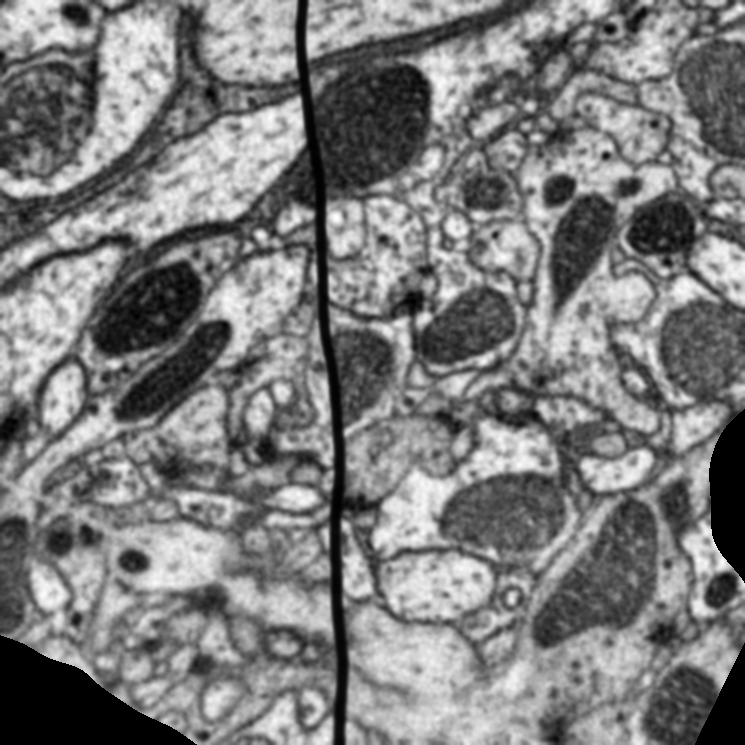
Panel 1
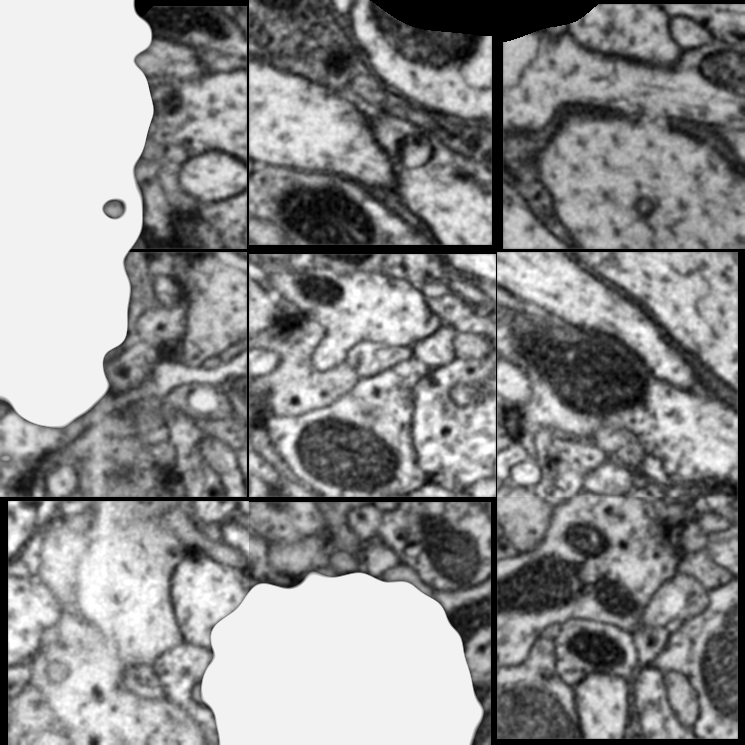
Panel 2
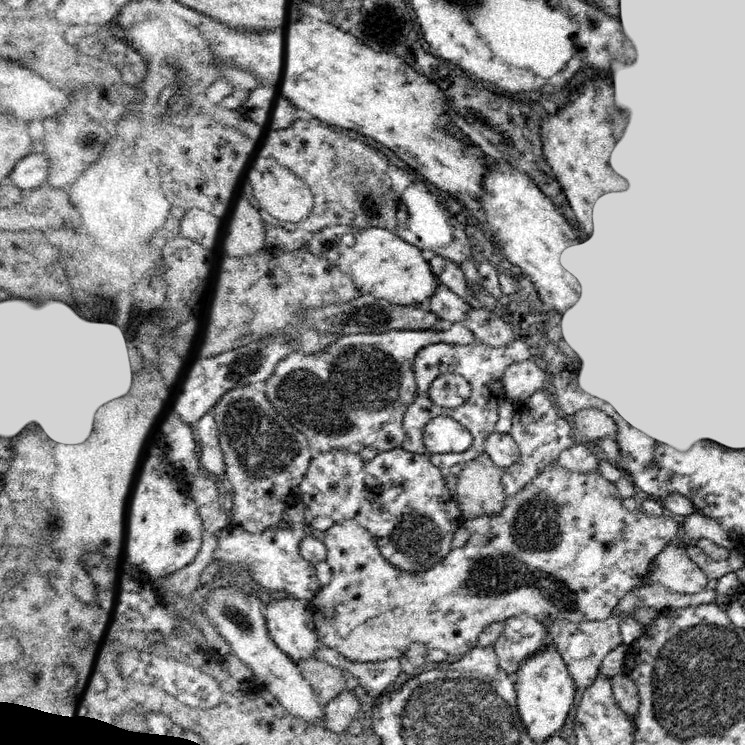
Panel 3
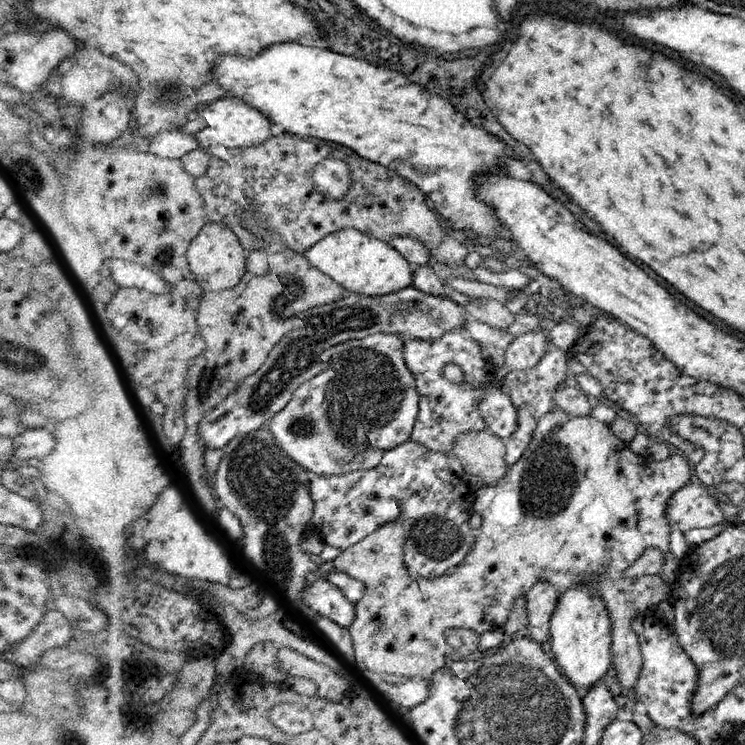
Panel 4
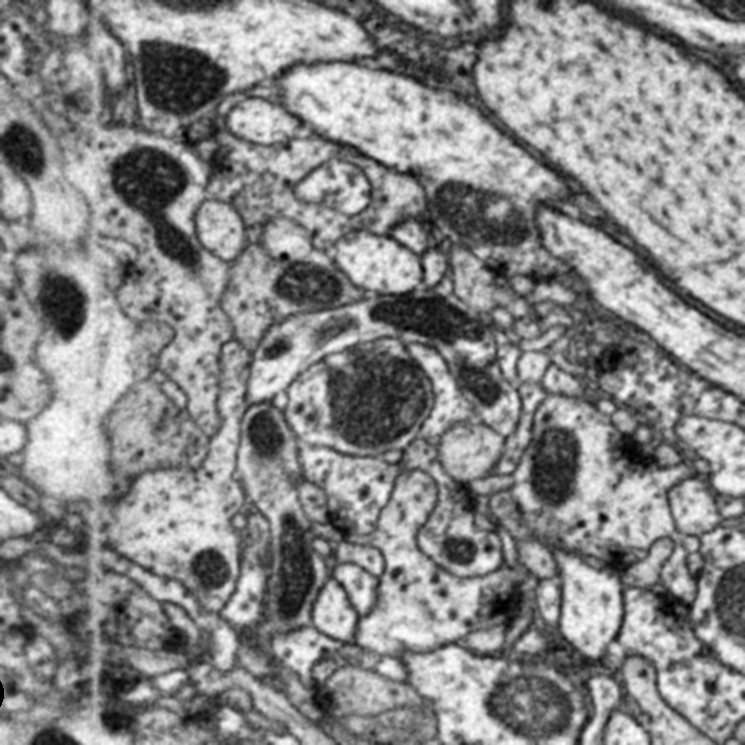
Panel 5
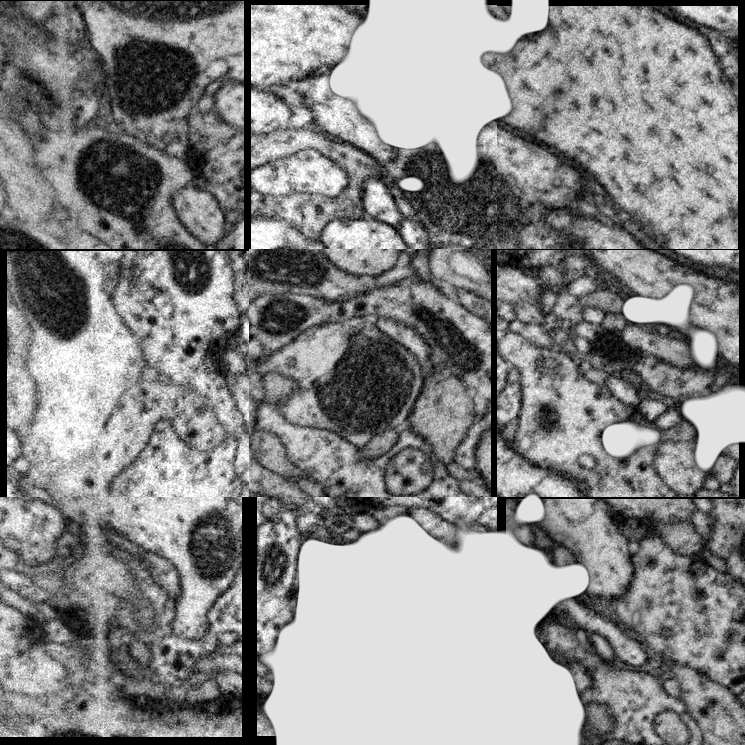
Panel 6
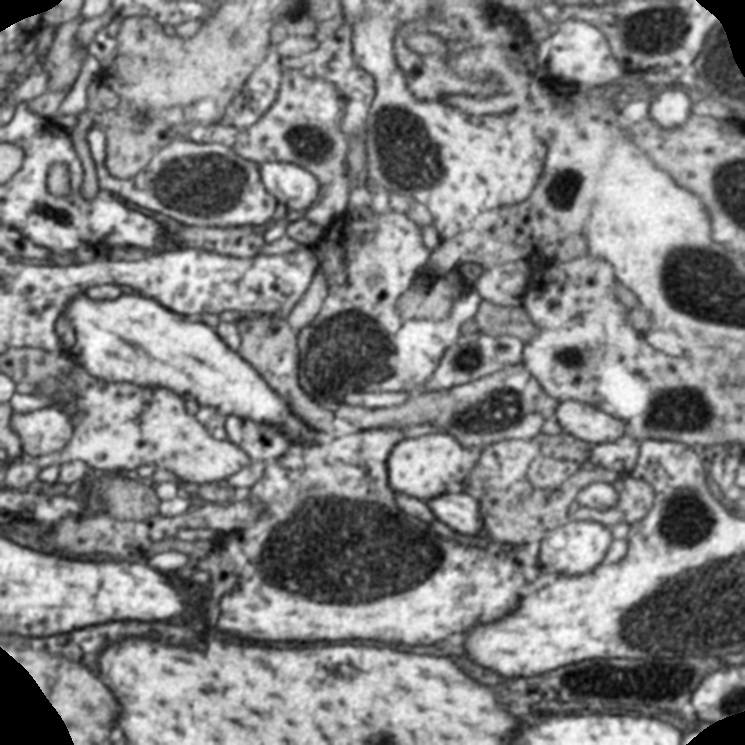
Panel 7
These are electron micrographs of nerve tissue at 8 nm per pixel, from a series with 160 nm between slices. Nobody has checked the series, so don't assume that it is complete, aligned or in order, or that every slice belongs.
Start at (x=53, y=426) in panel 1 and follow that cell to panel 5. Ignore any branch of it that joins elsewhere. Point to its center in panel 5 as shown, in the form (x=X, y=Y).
(x=261, y=120)

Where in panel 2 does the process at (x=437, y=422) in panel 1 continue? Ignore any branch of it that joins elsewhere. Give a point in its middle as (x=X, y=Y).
(x=315, y=552)

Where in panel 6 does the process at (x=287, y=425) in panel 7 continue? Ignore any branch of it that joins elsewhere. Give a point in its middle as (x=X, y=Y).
(x=571, y=511)

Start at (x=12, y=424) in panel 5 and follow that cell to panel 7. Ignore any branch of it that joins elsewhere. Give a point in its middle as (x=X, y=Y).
(x=670, y=109)

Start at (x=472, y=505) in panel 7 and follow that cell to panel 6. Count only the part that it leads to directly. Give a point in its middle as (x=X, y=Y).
(x=378, y=203)

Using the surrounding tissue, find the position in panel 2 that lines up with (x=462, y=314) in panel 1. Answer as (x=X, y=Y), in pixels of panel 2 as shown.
(x=449, y=523)

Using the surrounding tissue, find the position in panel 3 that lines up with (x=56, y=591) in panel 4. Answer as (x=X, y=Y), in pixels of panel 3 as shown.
(x=15, y=534)

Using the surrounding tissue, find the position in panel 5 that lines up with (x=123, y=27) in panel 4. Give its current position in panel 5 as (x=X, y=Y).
(x=127, y=14)

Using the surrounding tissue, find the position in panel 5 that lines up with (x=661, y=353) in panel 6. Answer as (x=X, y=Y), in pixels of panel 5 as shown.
(x=674, y=390)

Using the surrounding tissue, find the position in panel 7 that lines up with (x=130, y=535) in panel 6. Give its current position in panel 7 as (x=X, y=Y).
(x=484, y=107)

